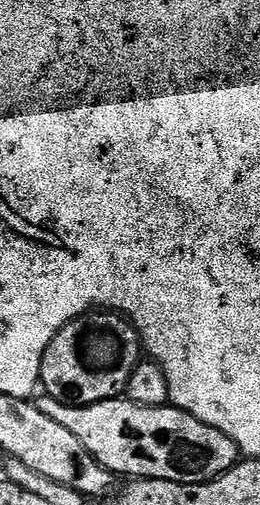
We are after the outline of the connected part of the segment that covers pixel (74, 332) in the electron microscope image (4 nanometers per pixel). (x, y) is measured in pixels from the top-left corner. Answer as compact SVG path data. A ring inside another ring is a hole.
M93 311L71 321L55 337L42 359L40 384L43 392L48 392L56 401L69 401L72 407L97 405L100 401L119 398L127 390L136 366L142 360L142 338L139 329L127 317L115 311Z

